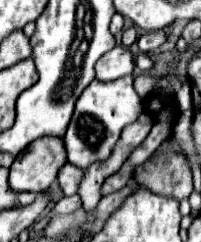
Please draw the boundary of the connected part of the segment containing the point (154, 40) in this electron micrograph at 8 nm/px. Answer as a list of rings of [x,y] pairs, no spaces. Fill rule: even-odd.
[[[162,28],[162,30],[158,30],[158,32],[142,34],[142,36],[138,38],[138,48],[140,48],[140,52],[148,54],[148,52],[156,50],[160,44],[164,44],[164,42],[166,42],[168,32],[170,32],[170,28]]]

